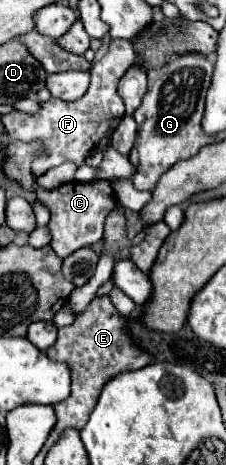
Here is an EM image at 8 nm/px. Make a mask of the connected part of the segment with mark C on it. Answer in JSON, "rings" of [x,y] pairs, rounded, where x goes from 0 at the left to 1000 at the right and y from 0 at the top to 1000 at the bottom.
{"rings":[[[323,389],[323,394],[270,398],[226,411],[173,406],[164,424],[226,454],[226,475],[217,475],[217,492],[235,505],[226,531],[261,553],[296,553],[358,531],[438,523],[456,514],[465,471],[518,441],[518,428],[509,428],[509,415],[500,415],[482,389],[403,389],[403,394]]]}

